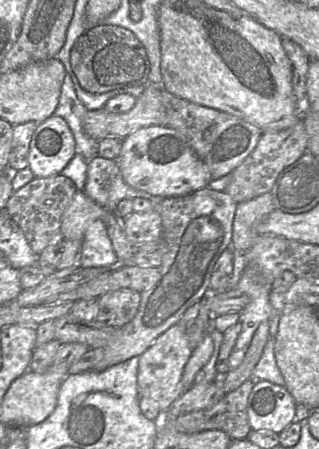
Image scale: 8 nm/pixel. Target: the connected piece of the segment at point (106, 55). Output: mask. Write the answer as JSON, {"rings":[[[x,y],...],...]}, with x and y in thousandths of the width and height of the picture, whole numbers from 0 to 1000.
{"rings":[[[313,53],[266,69],[223,107],[219,145],[251,192],[288,209],[458,192],[467,185],[470,143],[451,102],[411,69],[376,58]]]}

